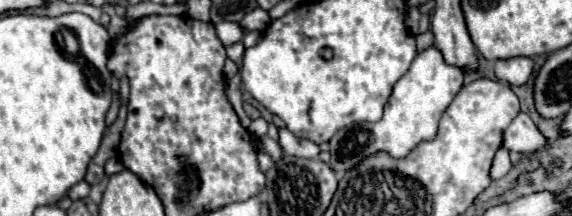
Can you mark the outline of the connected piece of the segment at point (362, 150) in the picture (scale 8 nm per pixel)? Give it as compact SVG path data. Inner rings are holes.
M438 48L420 52L410 70L396 82L392 96L384 108L384 116L378 122L360 122L352 128L338 130L330 140L330 162L328 166L342 178L344 172L356 168L364 158L378 152L388 152L392 158L406 158L420 142L434 140L438 134L438 122L454 96L464 86L464 72L444 64Z

